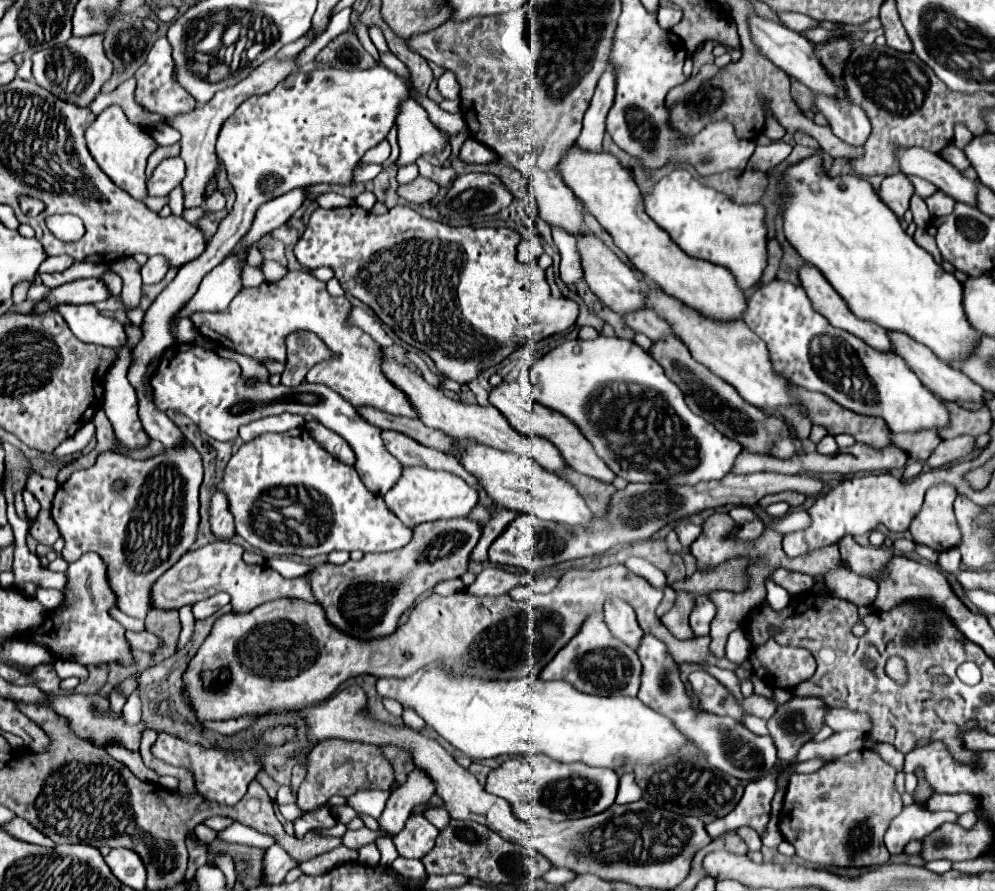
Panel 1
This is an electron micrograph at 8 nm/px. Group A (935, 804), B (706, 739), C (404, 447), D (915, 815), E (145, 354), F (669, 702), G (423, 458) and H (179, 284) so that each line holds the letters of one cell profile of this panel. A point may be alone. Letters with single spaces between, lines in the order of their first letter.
A
B F
C G
D
E H

